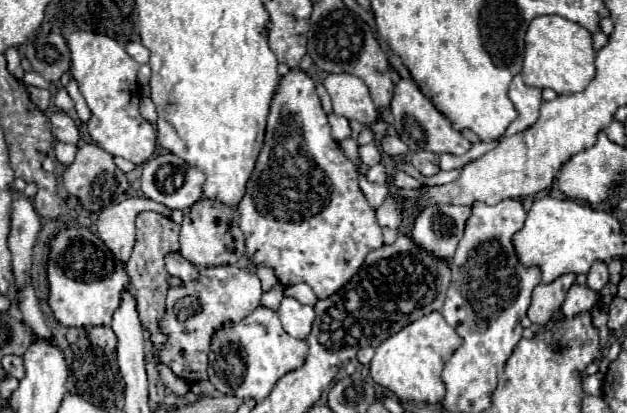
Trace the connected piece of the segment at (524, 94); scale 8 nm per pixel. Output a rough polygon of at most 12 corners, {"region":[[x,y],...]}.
{"region":[[521,74],[509,86],[519,116],[505,136],[523,132],[539,118],[541,90],[525,86]]}

